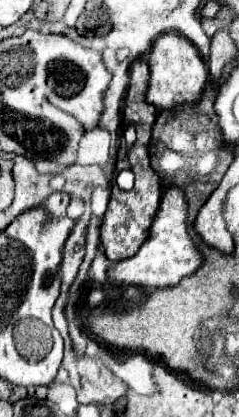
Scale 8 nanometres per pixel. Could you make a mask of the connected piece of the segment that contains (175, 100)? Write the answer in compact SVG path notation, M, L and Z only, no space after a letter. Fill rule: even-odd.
M166 31L152 43L152 49L146 55L146 61L150 65L150 83L146 101L152 103L158 109L170 109L174 105L182 103L196 103L200 97L200 91L206 85L208 79L208 67L202 59L202 55L196 51L196 47L180 33Z

